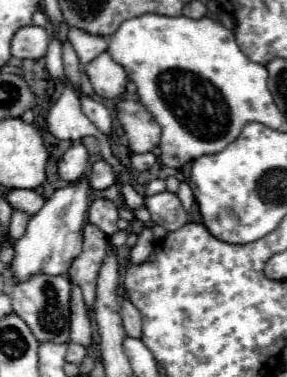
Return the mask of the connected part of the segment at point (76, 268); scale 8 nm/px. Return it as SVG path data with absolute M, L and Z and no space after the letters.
M87 223L83 233L83 253L71 263L67 271L69 281L81 289L87 309L91 309L95 301L95 239L99 239L99 229Z

